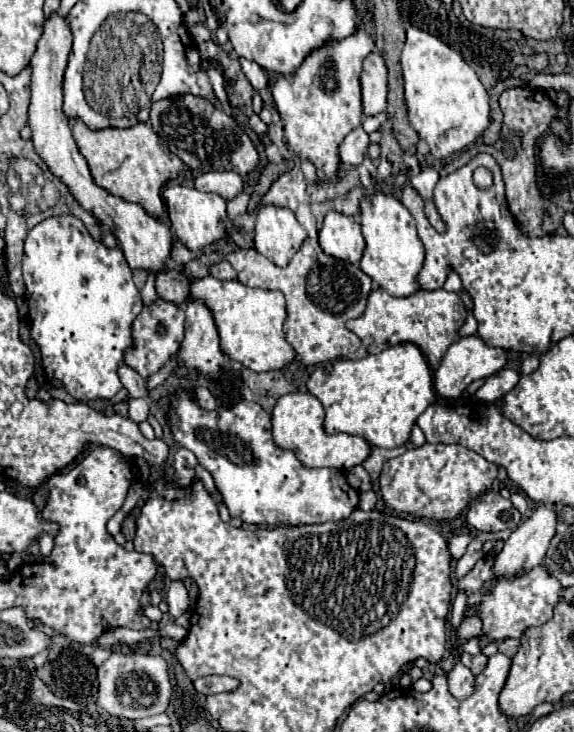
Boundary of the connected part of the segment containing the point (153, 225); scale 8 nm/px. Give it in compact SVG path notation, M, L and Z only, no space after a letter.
M53 14L45 22L43 36L37 42L37 52L31 58L31 104L29 104L29 128L33 132L33 146L39 158L47 164L51 174L59 178L75 200L91 212L105 228L109 228L125 254L125 260L129 268L143 268L143 270L153 270L159 272L171 258L171 248L173 248L173 234L171 228L161 224L157 218L151 218L139 204L125 202L121 198L111 196L107 190L99 188L87 168L85 158L79 154L77 144L71 134L71 122L69 116L63 112L63 74L67 68L67 56L71 52L71 32L69 24L65 18L59 14Z

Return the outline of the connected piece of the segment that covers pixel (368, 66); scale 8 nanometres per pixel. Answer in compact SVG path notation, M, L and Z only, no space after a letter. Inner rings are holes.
M373 50L363 60L361 96L365 116L375 116L387 106L387 68L379 50Z

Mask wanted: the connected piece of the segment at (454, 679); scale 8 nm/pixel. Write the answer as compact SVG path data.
M455 662L453 670L447 674L447 680L449 680L449 690L455 698L467 698L473 692L473 682L475 680L465 680L463 662Z

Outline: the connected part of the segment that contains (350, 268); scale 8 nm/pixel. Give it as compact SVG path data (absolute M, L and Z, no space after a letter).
M307 238L301 248L295 252L291 262L285 268L275 266L269 258L261 256L255 248L237 250L225 256L233 264L237 278L255 288L279 290L287 300L287 322L285 336L287 342L297 352L297 362L303 366L321 364L337 358L365 358L367 350L361 346L361 340L347 330L345 322L357 318L365 310L367 296L373 288L373 280L357 266L341 262L333 256L325 256L317 244L317 238Z

